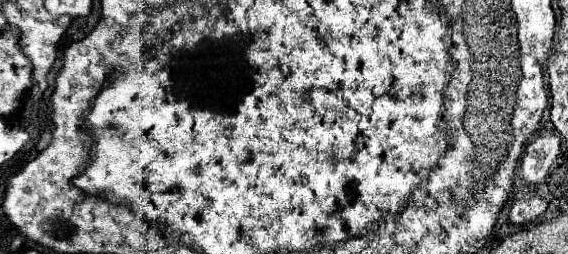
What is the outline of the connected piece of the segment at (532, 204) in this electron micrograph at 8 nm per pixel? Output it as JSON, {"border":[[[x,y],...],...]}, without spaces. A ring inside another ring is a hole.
{"border":[[[523,193],[523,195],[517,195],[517,199],[511,207],[509,219],[515,225],[525,225],[525,223],[531,223],[537,217],[541,217],[545,213],[545,209],[547,209],[547,201],[543,201],[539,195]]]}

